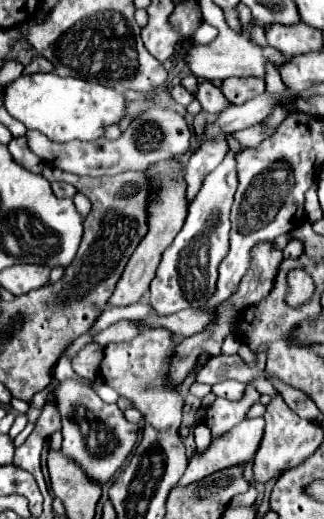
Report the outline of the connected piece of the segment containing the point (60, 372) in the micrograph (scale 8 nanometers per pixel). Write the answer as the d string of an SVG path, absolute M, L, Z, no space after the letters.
M65 351L61 353L61 357L59 357L59 363L55 363L55 369L53 369L53 375L55 375L55 379L57 381L61 381L61 379L77 379L83 383L89 383L86 379L80 378L73 369L71 369L71 361L69 361L69 357L65 355Z

